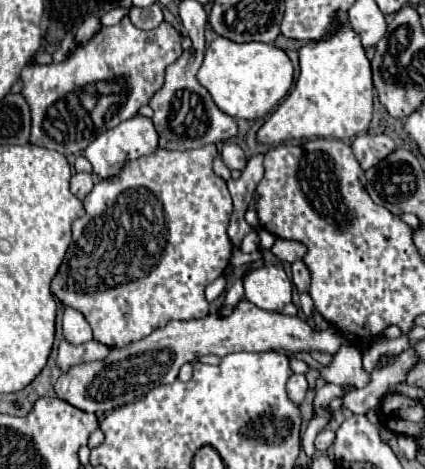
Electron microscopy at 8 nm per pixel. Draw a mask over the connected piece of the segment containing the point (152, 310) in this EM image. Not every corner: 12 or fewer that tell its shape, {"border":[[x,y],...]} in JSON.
{"border":[[216,146],[84,198],[52,294],[122,348],[208,314],[232,198]]}

